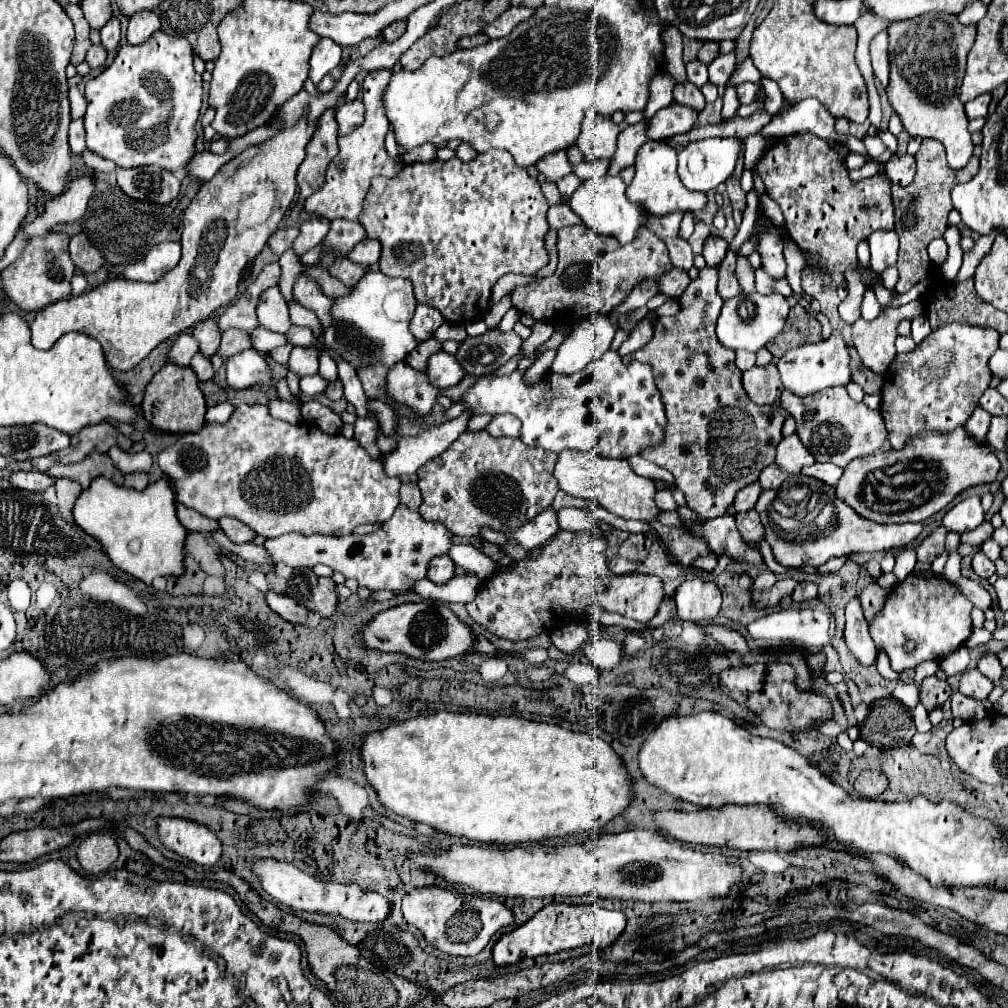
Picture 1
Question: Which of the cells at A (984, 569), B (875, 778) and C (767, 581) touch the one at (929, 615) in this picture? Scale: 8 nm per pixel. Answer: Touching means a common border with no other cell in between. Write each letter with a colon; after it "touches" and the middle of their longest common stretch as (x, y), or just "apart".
A: apart
B: apart
C: apart

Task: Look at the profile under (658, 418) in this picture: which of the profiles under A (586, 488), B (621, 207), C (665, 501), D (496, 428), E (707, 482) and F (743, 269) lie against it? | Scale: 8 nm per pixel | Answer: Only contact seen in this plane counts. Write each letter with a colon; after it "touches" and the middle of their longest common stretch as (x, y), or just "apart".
A: touches (596, 451)
B: apart
C: apart
D: touches (512, 415)
E: touches (660, 398)
F: apart

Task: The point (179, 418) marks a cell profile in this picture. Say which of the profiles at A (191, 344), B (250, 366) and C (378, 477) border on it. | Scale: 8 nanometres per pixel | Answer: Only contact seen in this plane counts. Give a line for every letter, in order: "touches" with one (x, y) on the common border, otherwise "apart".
A: touches (178, 364)
B: apart
C: touches (193, 432)

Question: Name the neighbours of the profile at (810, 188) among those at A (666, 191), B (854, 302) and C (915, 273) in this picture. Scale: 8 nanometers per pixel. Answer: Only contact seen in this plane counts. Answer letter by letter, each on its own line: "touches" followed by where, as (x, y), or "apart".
A: apart
B: touches (849, 267)
C: touches (891, 197)

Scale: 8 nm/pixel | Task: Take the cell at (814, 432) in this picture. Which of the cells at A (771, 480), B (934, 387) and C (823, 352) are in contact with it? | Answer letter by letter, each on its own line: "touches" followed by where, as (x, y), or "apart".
A: apart
B: touches (884, 425)
C: touches (812, 392)

